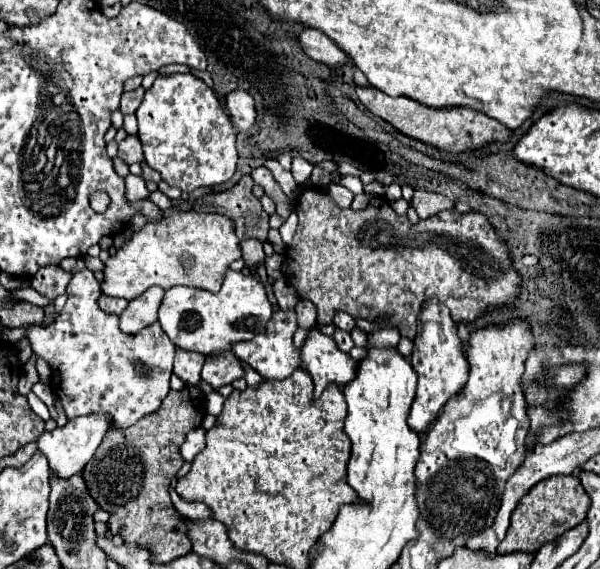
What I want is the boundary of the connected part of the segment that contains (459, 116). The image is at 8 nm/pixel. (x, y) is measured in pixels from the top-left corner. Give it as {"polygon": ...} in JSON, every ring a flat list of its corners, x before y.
{"polygon":[[358,86,356,94,360,98,360,102,374,114,380,116,382,120,390,122,396,130,418,138,426,144,432,144,440,150,446,152,462,152,466,148,478,148,486,142,492,140,506,140,510,136,510,130,506,126,502,126,498,120,478,112,478,110,470,110,470,108,460,108,460,106,452,106,446,110,432,110,432,106,422,106,420,102,414,102,412,98,406,96,386,96,384,92,380,92,374,86]]}

